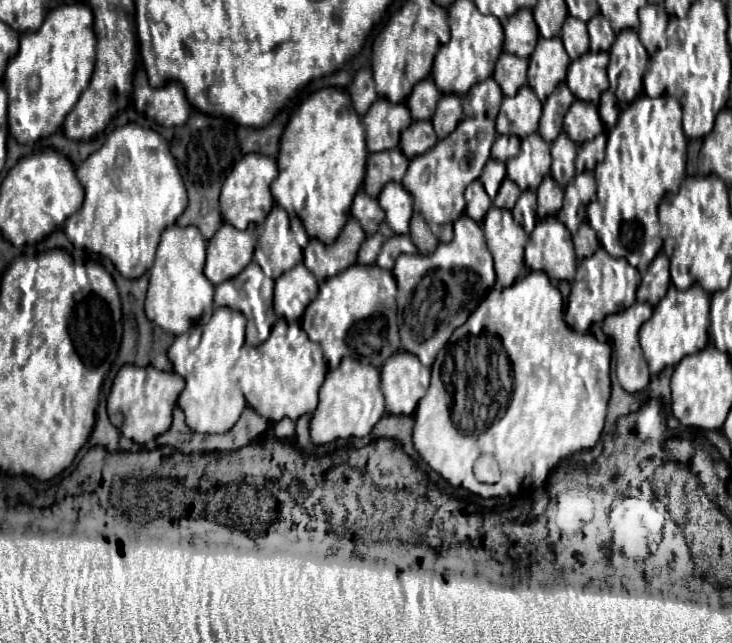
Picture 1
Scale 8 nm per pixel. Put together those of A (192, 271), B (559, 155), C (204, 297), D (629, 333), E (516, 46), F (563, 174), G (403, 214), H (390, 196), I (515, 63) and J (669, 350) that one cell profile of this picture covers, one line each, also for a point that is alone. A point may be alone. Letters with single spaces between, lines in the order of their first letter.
A C
B F
D
E
G H
I
J

